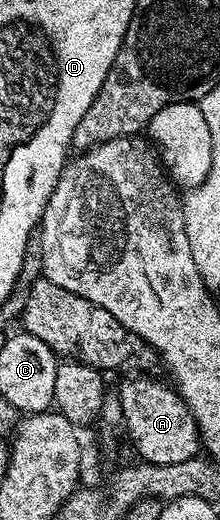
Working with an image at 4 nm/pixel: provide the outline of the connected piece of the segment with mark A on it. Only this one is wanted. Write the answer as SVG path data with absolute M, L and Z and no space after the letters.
M130 376L118 386L121 407L126 421L125 433L134 441L143 463L152 466L180 464L199 457L203 449L198 425L188 404L178 395L173 385L165 386L154 376Z

